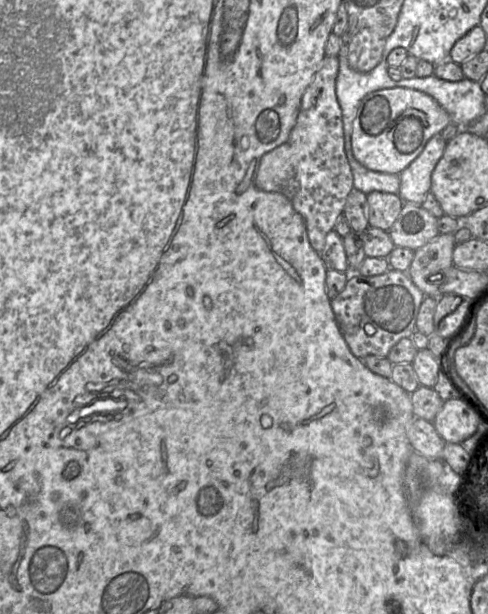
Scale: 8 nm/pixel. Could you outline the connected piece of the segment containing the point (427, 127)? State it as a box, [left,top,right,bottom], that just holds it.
[352,87,452,174]

